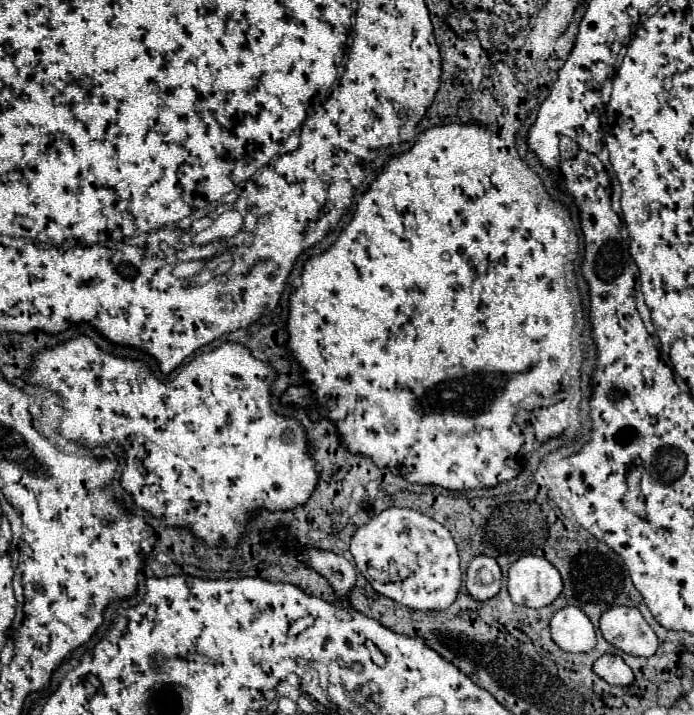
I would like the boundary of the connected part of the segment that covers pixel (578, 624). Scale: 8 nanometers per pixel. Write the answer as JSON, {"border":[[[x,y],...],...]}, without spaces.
{"border":[[[566,606],[550,620],[552,640],[566,652],[592,652],[596,632],[588,616],[578,606]]]}

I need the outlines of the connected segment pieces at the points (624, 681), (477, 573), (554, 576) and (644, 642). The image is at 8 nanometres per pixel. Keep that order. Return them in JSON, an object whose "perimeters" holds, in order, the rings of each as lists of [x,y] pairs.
{"perimeters":[[[[604,654],[594,662],[594,672],[612,686],[630,686],[634,682],[632,668],[616,654]]],[[[476,556],[466,572],[466,588],[476,600],[488,600],[498,594],[502,586],[502,572],[494,558]]],[[[522,556],[508,570],[508,592],[514,604],[542,608],[562,592],[560,572],[540,556]]],[[[616,606],[602,614],[600,632],[618,650],[632,656],[654,656],[658,638],[638,608]]]]}

